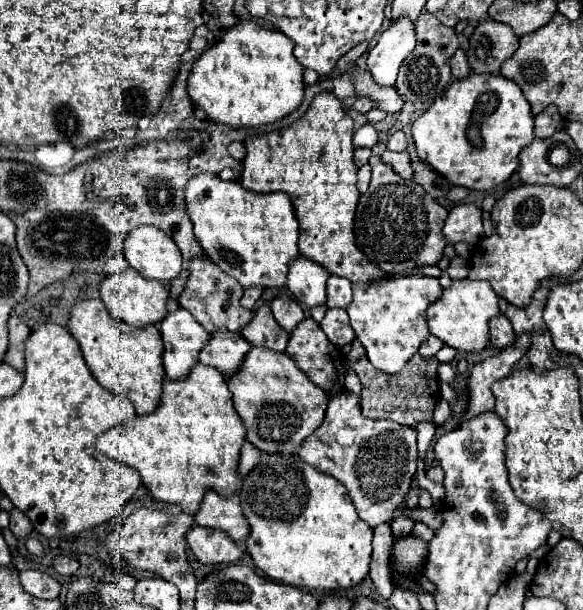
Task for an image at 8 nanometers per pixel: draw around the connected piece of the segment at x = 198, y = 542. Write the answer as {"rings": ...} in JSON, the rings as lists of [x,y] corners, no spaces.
{"rings":[[[193,526],[185,538],[201,564],[233,564],[245,556],[243,548],[223,530]]]}

